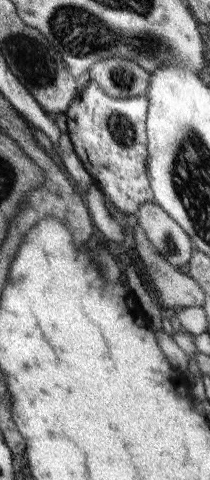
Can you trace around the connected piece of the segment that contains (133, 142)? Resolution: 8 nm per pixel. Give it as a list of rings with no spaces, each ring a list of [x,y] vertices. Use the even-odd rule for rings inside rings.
[[[91,80],[65,112],[73,150],[104,196],[109,196],[116,208],[125,214],[136,214],[142,203],[155,202],[147,173],[148,105],[147,95],[112,98],[104,93],[98,82]]]

